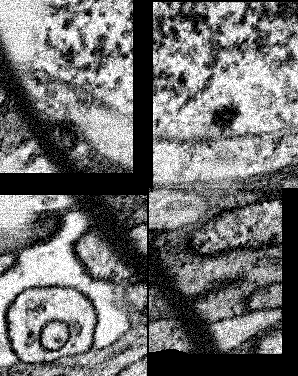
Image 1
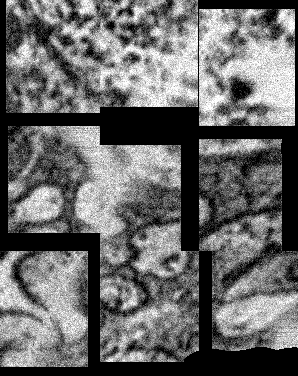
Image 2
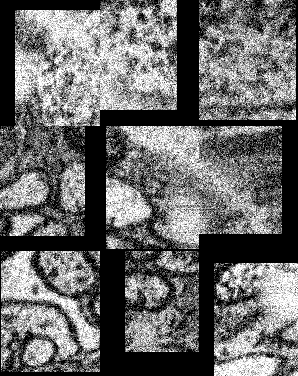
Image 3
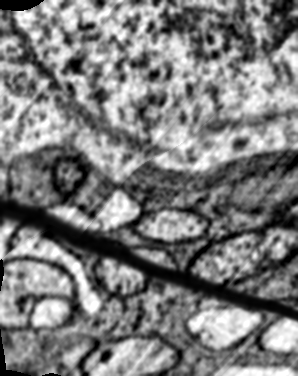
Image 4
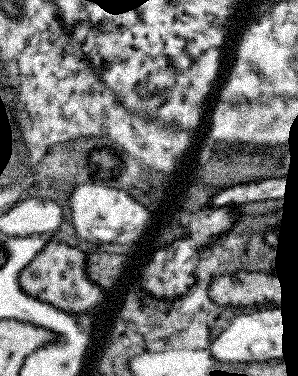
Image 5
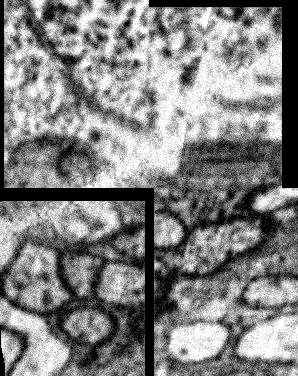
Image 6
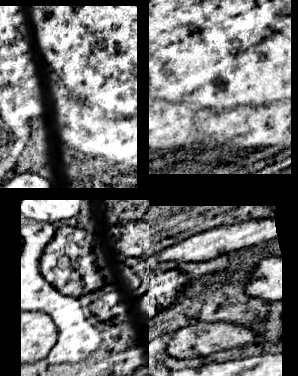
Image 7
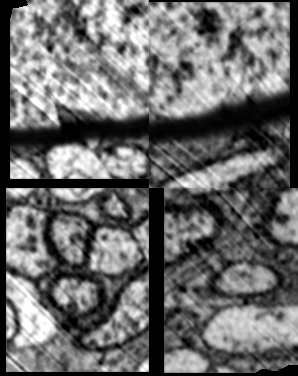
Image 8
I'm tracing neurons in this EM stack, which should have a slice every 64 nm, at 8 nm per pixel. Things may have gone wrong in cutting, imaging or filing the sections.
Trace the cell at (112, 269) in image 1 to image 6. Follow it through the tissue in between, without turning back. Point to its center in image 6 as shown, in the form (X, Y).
(34, 282)

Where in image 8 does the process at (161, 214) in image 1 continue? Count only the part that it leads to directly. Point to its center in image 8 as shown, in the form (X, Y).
(125, 163)

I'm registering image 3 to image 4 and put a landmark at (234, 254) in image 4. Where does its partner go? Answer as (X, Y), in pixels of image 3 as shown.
(249, 271)

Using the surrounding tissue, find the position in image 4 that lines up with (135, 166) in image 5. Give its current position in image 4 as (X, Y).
(92, 177)

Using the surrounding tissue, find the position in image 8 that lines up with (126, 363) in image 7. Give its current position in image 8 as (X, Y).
(92, 359)

